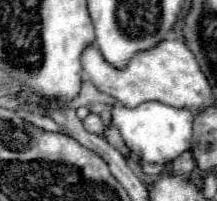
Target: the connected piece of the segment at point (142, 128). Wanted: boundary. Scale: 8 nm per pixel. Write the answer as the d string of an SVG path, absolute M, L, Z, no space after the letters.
M146 102L136 108L114 106L112 122L120 128L126 146L148 164L168 164L184 150L190 150L190 134L194 122L194 114L190 110L164 106L160 102Z

